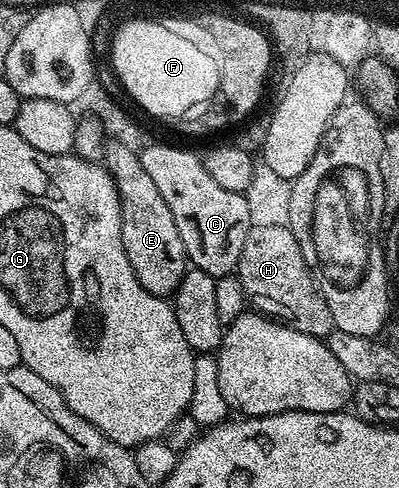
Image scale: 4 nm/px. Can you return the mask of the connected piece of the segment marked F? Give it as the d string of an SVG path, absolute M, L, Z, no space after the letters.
M131 19L120 25L111 43L111 63L124 89L159 119L183 117L205 105L216 83L215 66L203 47L151 19Z

